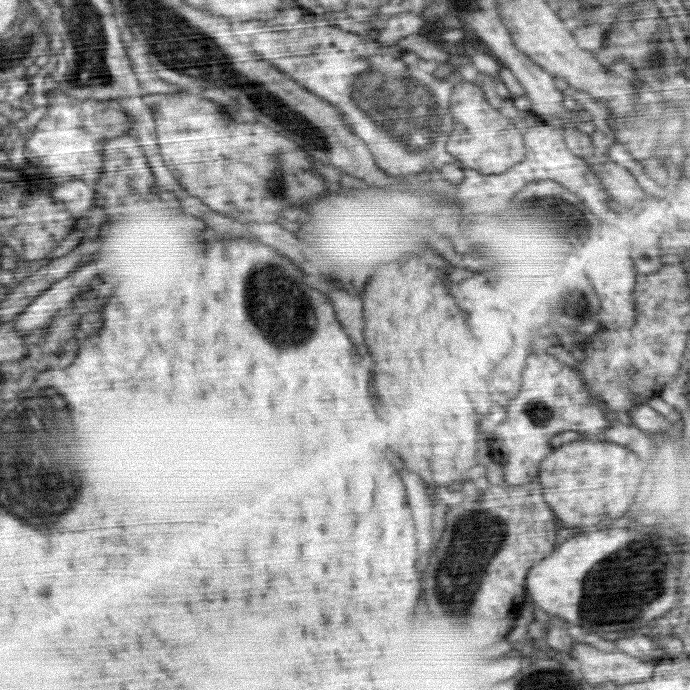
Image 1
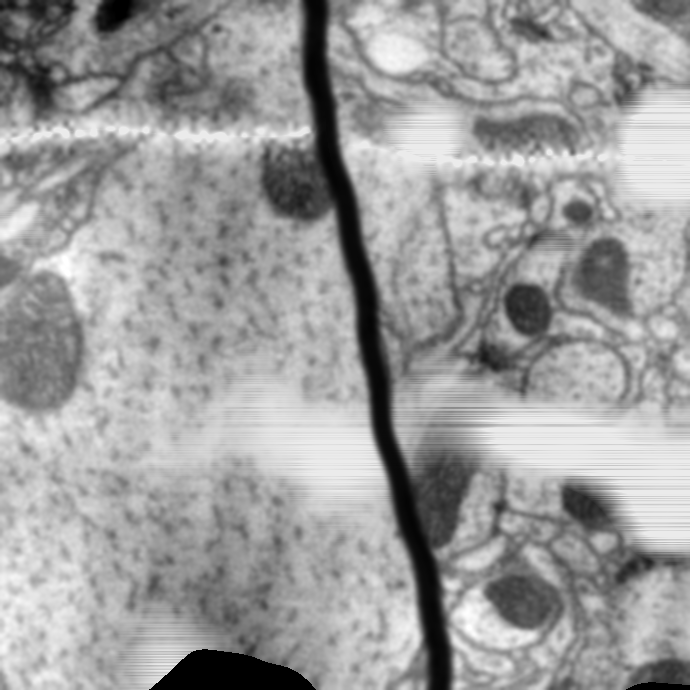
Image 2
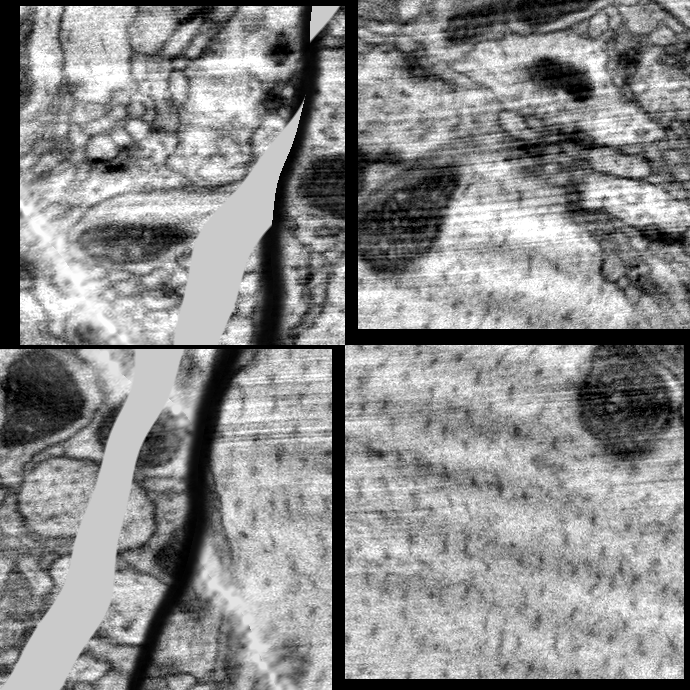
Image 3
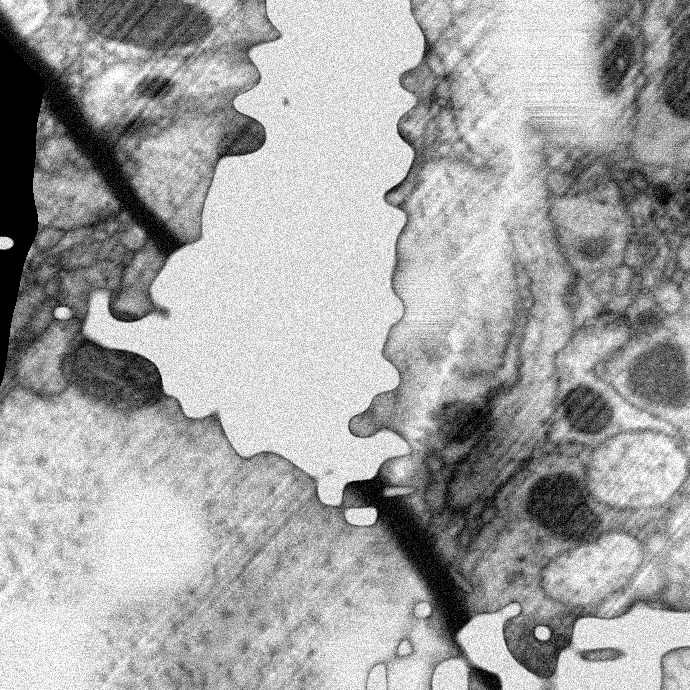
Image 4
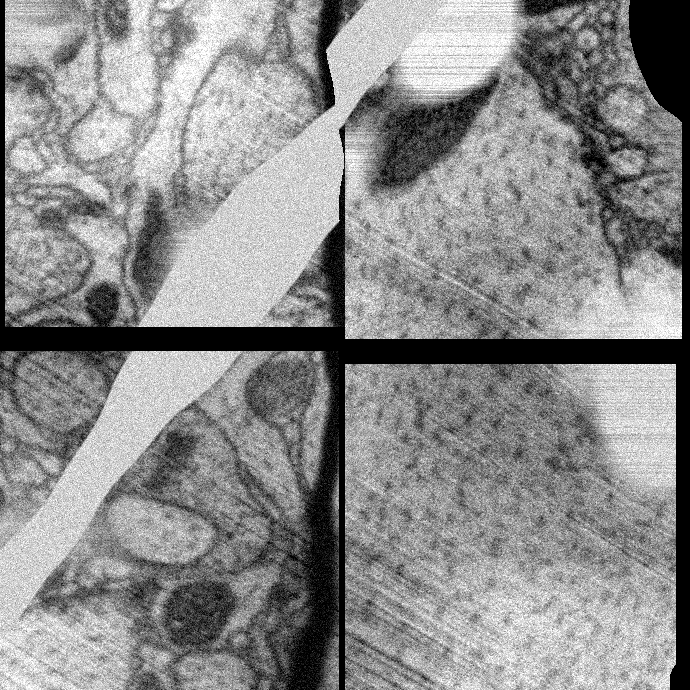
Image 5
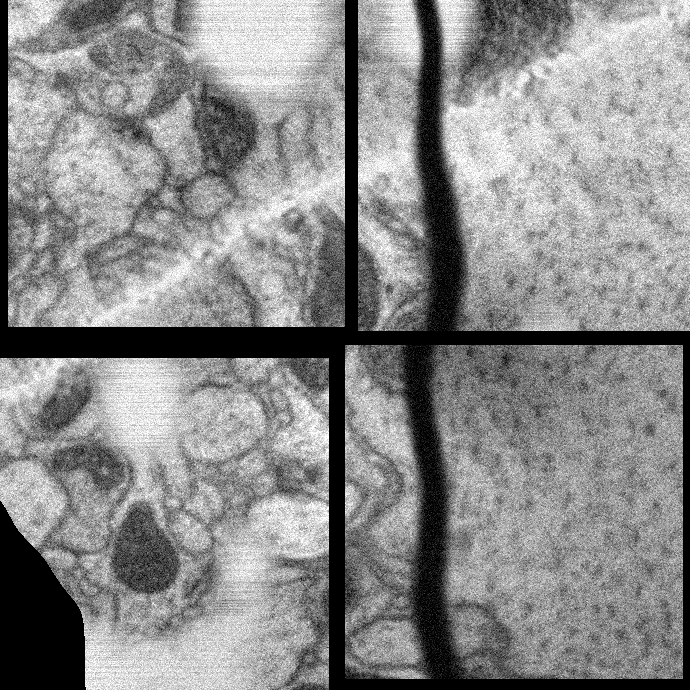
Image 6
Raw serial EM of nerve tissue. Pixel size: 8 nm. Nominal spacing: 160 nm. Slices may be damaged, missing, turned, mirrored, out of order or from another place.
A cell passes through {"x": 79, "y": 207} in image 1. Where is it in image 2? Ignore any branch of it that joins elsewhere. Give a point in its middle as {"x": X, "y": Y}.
{"x": 80, "y": 94}

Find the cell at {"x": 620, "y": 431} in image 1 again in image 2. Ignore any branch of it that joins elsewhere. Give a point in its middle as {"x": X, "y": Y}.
{"x": 636, "y": 357}

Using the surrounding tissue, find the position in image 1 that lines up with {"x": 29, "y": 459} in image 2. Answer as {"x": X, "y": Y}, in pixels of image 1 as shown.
{"x": 32, "y": 563}

